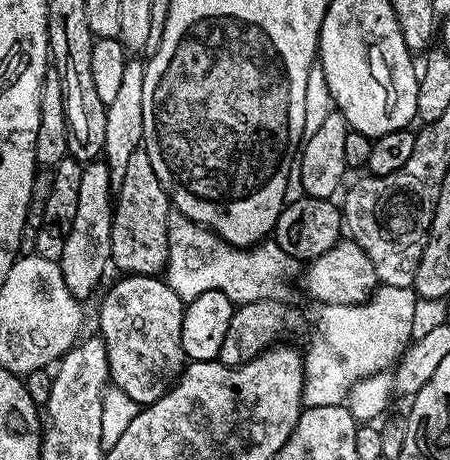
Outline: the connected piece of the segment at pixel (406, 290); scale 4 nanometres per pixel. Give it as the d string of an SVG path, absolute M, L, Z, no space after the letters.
M378 286L366 303L324 304L317 327L321 332L303 355L305 384L301 401L305 407L342 406L349 391L372 375L388 372L413 342L419 296L412 287Z

